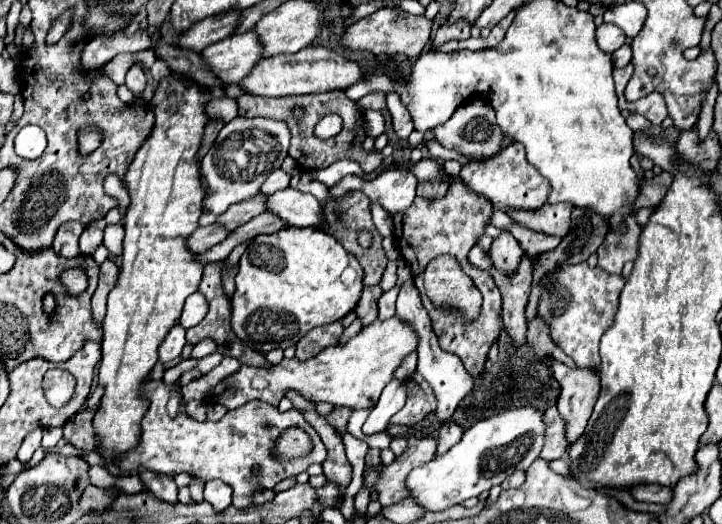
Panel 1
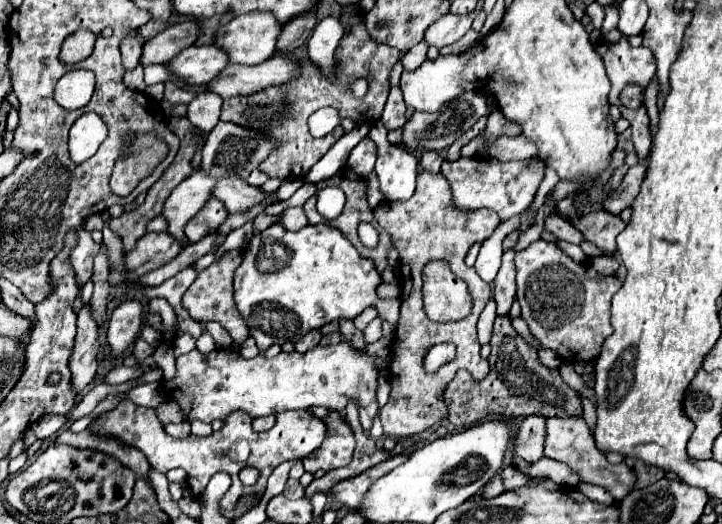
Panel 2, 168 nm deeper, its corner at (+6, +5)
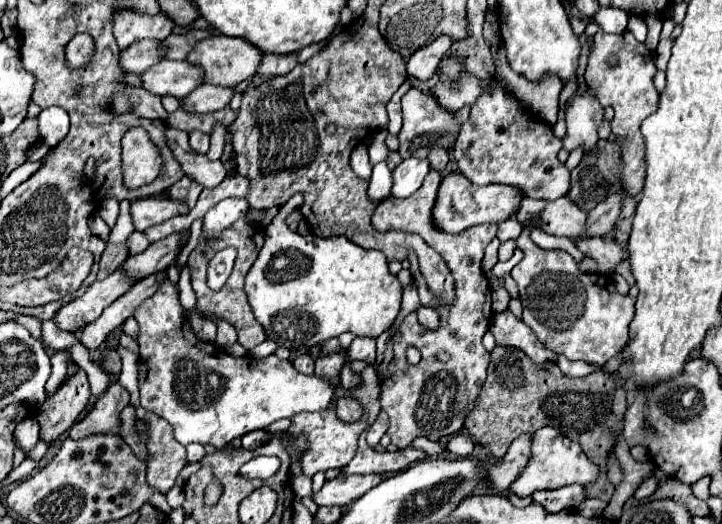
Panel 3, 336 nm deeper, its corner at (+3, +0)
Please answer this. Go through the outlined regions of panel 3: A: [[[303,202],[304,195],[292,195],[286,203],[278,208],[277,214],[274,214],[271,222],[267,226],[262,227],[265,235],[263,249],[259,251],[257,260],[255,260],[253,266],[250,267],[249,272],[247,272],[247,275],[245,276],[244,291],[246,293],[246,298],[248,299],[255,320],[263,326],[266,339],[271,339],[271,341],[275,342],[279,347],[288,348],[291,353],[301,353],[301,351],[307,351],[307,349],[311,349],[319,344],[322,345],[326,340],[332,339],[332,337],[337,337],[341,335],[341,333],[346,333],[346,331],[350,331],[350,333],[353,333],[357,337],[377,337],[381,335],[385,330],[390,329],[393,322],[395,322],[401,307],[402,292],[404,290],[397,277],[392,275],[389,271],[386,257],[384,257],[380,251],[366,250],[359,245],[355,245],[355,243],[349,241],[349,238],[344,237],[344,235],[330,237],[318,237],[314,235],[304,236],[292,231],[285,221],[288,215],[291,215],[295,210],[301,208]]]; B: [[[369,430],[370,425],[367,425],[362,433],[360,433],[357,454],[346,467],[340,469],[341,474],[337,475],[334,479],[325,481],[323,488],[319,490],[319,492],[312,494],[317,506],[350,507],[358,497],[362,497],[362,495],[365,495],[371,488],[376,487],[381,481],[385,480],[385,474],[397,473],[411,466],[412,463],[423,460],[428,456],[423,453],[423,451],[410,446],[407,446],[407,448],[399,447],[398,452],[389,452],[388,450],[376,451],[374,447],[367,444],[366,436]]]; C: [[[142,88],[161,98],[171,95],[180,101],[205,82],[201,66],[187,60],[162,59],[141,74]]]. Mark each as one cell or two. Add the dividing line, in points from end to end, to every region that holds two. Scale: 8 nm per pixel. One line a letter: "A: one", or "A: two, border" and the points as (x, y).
A: one
B: two, border (341, 474), (363, 474), (384, 474)
C: one

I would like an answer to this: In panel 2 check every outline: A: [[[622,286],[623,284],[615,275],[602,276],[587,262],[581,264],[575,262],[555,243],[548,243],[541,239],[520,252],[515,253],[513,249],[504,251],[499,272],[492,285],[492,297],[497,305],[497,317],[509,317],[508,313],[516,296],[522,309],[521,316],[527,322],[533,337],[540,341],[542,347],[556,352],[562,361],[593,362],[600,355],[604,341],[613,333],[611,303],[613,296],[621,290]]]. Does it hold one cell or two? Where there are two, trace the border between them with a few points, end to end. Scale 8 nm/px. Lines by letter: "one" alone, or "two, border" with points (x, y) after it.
A: two, border (515, 253), (513, 258), (516, 285), (515, 295)

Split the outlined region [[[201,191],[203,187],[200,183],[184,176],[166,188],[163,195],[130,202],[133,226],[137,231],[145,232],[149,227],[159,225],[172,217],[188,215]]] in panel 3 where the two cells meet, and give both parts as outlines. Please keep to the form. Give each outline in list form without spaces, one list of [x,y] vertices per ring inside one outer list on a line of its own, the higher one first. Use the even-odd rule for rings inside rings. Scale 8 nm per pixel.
[[[184,176],[181,180],[177,180],[177,183],[166,188],[163,195],[170,199],[185,200],[189,208],[193,208],[201,191],[203,191],[203,187],[200,183],[196,183]]]
[[[164,195],[130,202],[133,226],[141,232],[145,232],[153,225],[168,221],[172,217],[188,215],[189,210],[189,205],[185,200],[170,199]]]

